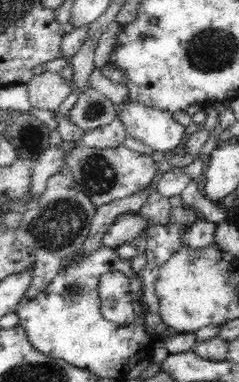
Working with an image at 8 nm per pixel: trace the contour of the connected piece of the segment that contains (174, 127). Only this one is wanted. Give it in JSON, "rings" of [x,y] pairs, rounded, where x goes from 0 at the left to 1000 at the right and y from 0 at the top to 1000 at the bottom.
{"rings":[[[527,257],[494,275],[485,309],[519,325],[536,359],[628,380],[669,411],[766,380],[778,332],[736,319],[715,296]]]}

